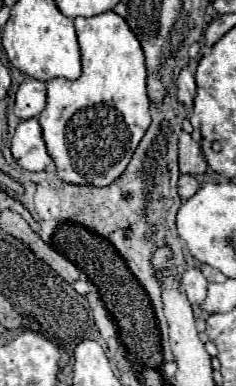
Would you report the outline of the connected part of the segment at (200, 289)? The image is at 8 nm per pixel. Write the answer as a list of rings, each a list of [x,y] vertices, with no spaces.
[[[189,268],[183,272],[183,290],[187,292],[191,304],[203,304],[207,298],[207,280],[199,268]]]

